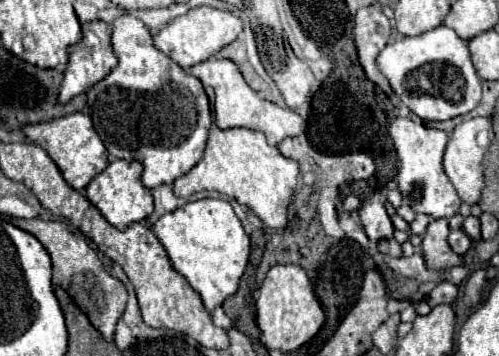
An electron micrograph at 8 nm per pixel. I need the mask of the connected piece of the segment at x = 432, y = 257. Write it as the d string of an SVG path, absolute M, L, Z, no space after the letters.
M445 218L429 222L429 226L425 230L425 236L423 236L423 242L421 242L423 258L425 258L427 268L449 270L453 266L463 264L463 256L455 254L449 248L447 236L449 236L449 224L447 224Z

